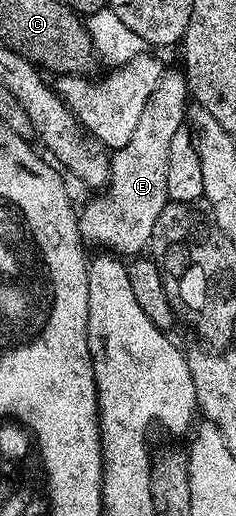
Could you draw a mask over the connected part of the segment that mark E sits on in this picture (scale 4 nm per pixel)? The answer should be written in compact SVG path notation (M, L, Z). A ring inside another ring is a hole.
M166 69L155 92L151 92L151 100L147 100L139 115L139 124L131 140L127 140L123 148L112 151L109 184L105 192L109 194L86 201L80 207L77 227L82 242L90 247L101 246L97 248L104 248L117 256L133 256L148 247L155 220L159 220L159 212L163 212L165 205L170 202L167 196L167 155L171 152L171 140L175 132L186 125L190 100L184 73L180 69Z

